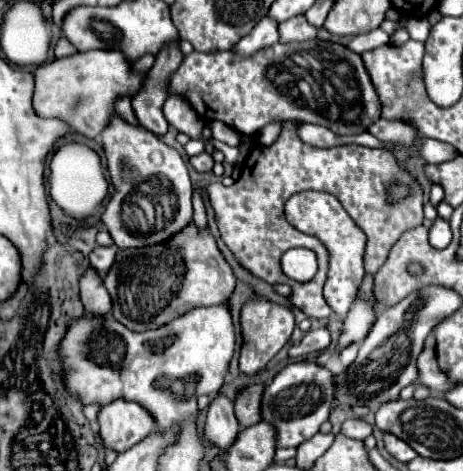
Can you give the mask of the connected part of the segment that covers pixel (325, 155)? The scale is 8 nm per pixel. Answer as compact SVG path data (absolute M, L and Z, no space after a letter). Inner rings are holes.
M285 120L279 138L271 146L251 146L247 158L241 164L241 176L231 188L215 188L215 184L211 184L207 186L207 194L217 214L221 238L237 256L237 260L269 284L289 284L293 288L293 306L303 310L309 318L329 318L333 310L323 298L323 284L327 276L327 248L323 248L323 244L319 244L315 236L303 234L287 222L283 206L289 196L303 190L323 190L333 194L343 204L353 222L365 232L367 248L363 264L369 274L375 274L385 264L395 240L399 240L405 230L411 230L423 222L423 192L419 184L409 182L409 174L399 166L397 158L391 156L391 152L359 144L315 148L299 138L299 126L301 122ZM393 184L409 188L403 204L387 204L387 200L391 198L389 188ZM295 246L309 248L317 254L319 270L311 278L311 282L291 280L281 270L281 256Z

